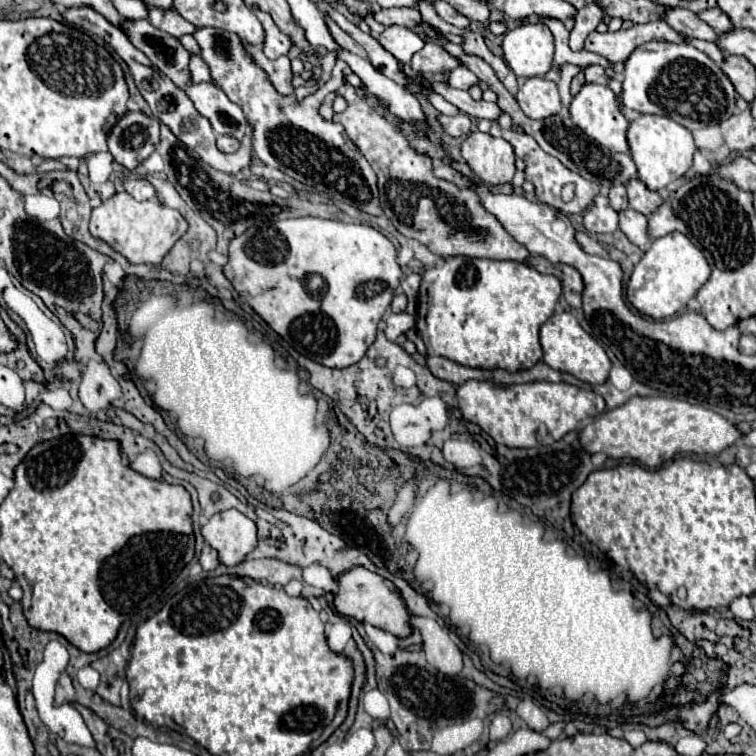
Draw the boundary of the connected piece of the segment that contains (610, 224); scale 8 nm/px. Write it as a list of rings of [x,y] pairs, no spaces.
[[[596,195],[592,205],[582,213],[582,225],[588,233],[614,233],[618,229],[618,213],[610,207],[606,197]]]

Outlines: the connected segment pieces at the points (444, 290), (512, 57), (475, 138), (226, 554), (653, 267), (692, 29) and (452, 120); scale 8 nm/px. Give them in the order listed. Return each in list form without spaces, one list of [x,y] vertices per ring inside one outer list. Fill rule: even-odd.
[[[448,257],[442,267],[426,269],[416,311],[416,331],[422,337],[430,357],[446,357],[464,367],[478,369],[504,369],[520,371],[530,369],[542,359],[538,339],[540,327],[552,317],[560,299],[562,283],[554,275],[542,275],[536,269],[518,261],[474,259],[474,257]]]
[[[544,23],[518,25],[506,31],[502,49],[506,63],[520,79],[546,75],[554,61],[554,39]]]
[[[474,131],[462,141],[462,159],[490,185],[508,183],[514,177],[514,149],[502,137]]]
[[[230,509],[212,515],[202,527],[202,537],[218,551],[220,563],[230,567],[242,563],[246,555],[256,549],[256,531],[258,529],[252,519]]]
[[[674,231],[654,239],[652,247],[634,267],[628,283],[628,299],[640,313],[652,319],[666,319],[686,309],[688,301],[698,293],[698,289],[708,281],[708,277],[710,265],[704,253],[686,235]]]
[[[670,9],[666,13],[666,23],[676,29],[676,31],[682,31],[690,37],[696,37],[696,39],[704,39],[704,41],[712,41],[712,43],[718,43],[718,33],[714,29],[710,29],[710,25],[706,25],[704,21],[698,19],[696,13],[688,11],[688,9]]]
[[[458,113],[454,117],[446,117],[440,115],[438,121],[444,125],[444,129],[452,135],[452,137],[464,137],[470,133],[470,117],[466,113]]]

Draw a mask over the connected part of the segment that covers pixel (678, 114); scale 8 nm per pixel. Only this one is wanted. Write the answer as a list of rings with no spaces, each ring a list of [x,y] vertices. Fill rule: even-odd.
[[[650,41],[626,59],[622,105],[638,113],[666,115],[692,131],[730,117],[736,109],[736,89],[726,73],[696,47],[688,43]]]

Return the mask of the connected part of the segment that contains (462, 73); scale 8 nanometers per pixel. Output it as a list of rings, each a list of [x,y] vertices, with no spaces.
[[[464,65],[450,71],[450,77],[448,77],[448,83],[450,87],[456,87],[456,89],[464,89],[468,91],[472,85],[478,83],[478,77],[474,73],[470,73],[470,69],[466,69]]]

